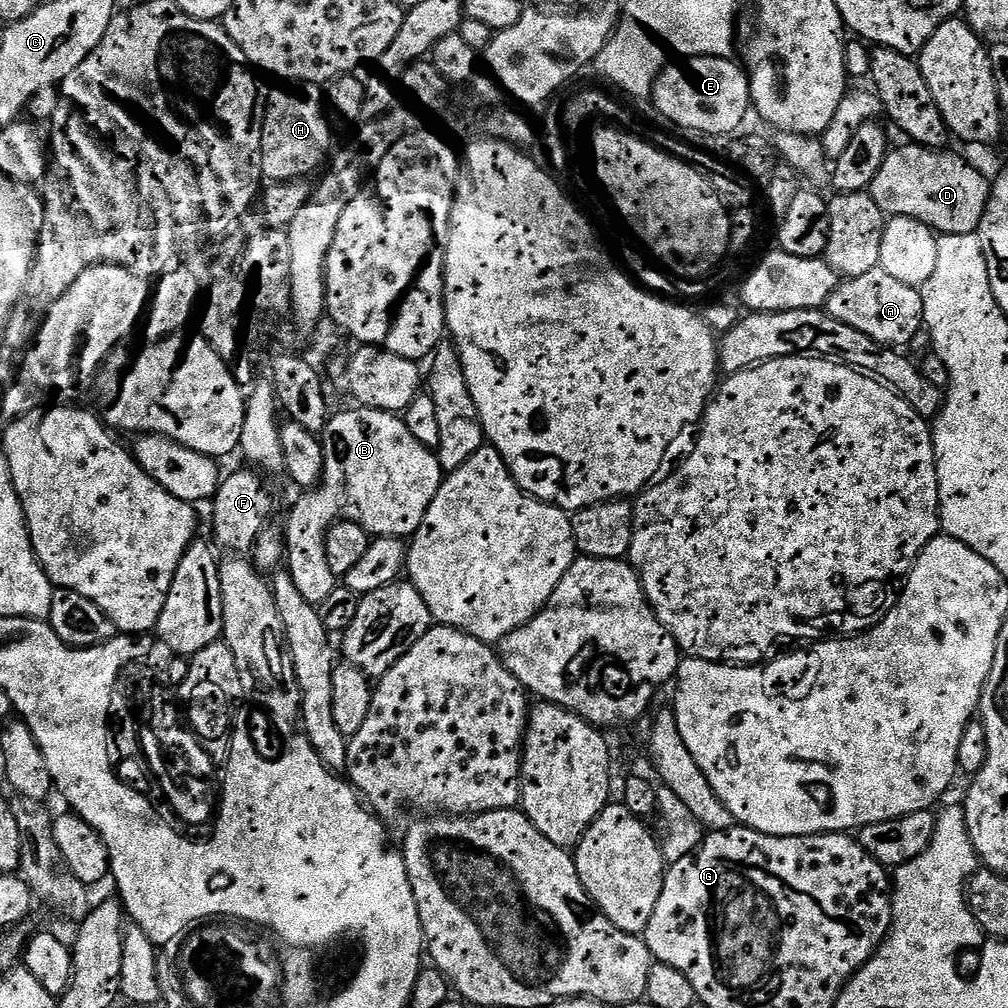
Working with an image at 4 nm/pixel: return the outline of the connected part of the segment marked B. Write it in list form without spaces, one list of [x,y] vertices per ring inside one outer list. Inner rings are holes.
[[[352,406],[349,412],[340,412],[329,419],[322,433],[324,446],[324,475],[315,488],[300,494],[296,505],[288,512],[288,533],[282,539],[286,545],[286,571],[292,576],[298,591],[306,602],[319,606],[330,598],[338,586],[326,558],[326,538],[338,520],[392,520],[391,535],[410,538],[422,526],[434,494],[438,494],[445,471],[433,449],[422,446],[406,426],[406,422],[394,412],[383,412],[377,408]]]

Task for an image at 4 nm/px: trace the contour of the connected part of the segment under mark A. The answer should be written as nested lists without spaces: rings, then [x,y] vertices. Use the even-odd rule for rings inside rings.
[[[882,267],[870,270],[870,274],[862,274],[853,280],[845,279],[830,294],[826,305],[829,316],[838,322],[874,338],[874,342],[887,344],[897,350],[911,345],[912,339],[921,335],[924,328],[924,307],[920,289],[906,286],[906,282],[898,282],[891,274],[886,274]]]

